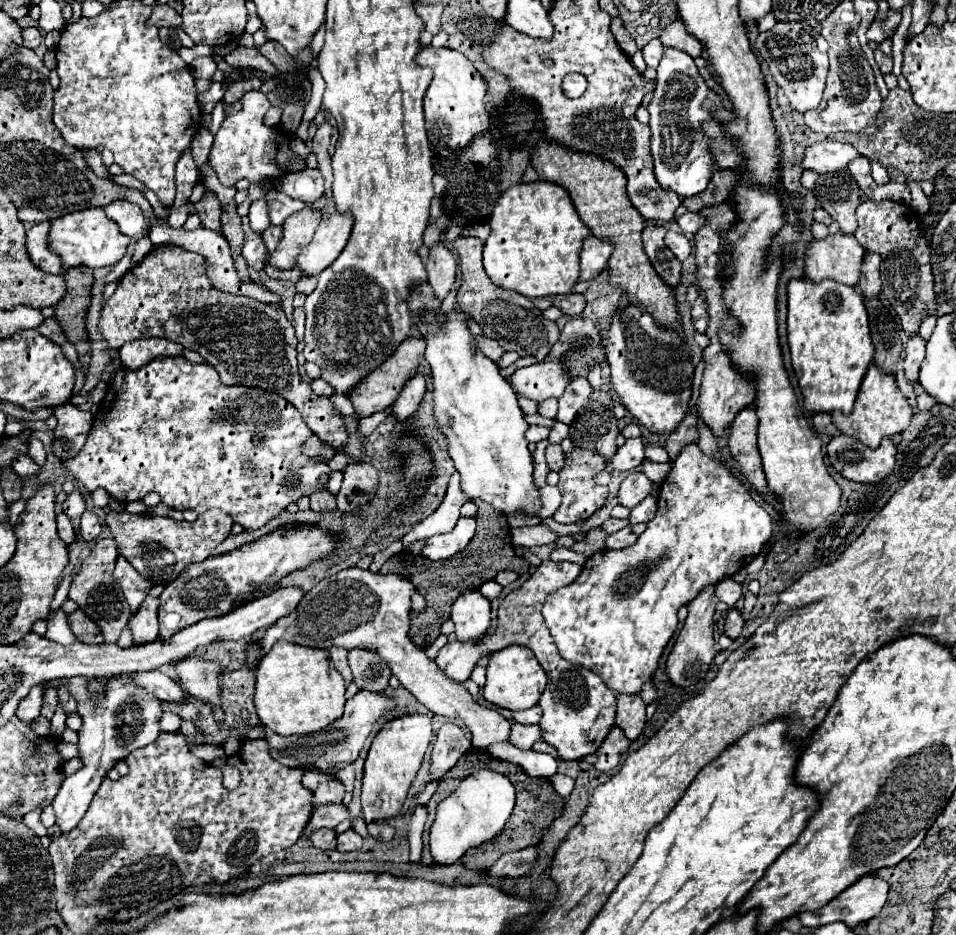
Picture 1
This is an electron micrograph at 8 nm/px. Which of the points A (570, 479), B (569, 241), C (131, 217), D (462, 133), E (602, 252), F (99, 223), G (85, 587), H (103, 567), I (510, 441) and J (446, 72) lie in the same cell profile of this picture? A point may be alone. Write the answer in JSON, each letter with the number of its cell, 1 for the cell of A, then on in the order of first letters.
{"A":1,"B":2,"C":3,"D":4,"E":5,"F":6,"G":7,"H":7,"I":8,"J":4}

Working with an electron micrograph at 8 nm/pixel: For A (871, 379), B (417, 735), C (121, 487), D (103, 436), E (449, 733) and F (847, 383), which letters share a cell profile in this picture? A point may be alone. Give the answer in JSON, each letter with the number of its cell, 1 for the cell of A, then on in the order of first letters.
{"A":1,"B":2,"C":3,"D":3,"E":4,"F":5}

